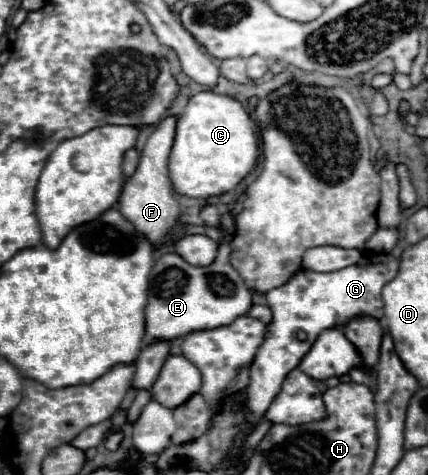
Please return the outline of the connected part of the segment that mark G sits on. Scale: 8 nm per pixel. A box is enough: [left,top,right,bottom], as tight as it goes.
[246,253,398,423]

